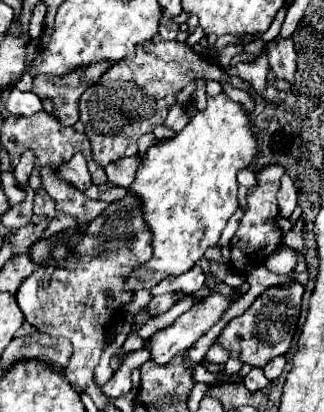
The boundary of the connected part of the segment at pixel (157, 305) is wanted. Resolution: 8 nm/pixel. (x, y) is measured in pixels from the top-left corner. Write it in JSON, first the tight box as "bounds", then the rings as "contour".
{"bounds":[147,293,177,315],"contour":[[[163,293],[163,295],[155,295],[155,297],[151,299],[151,303],[147,305],[147,309],[149,309],[153,315],[161,315],[161,313],[169,311],[169,309],[175,305],[175,301],[177,301],[175,293]]]}

